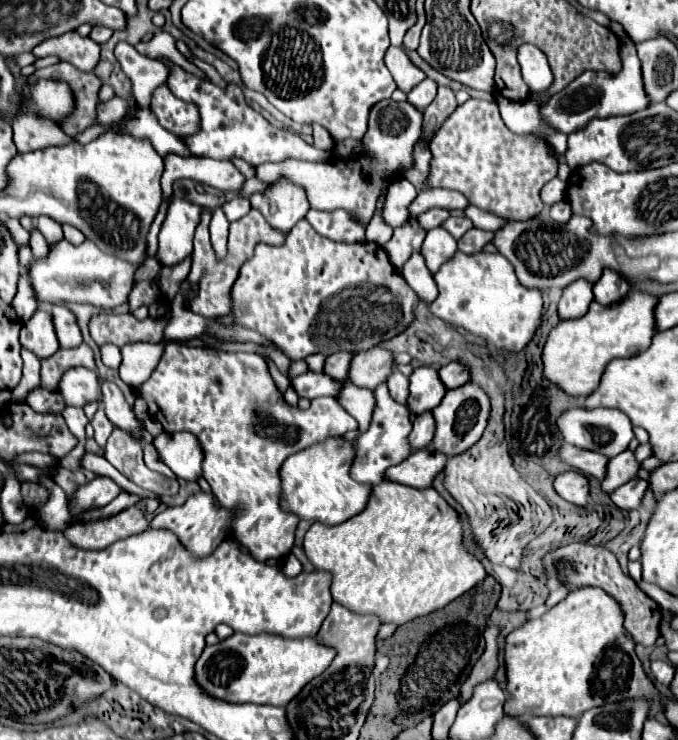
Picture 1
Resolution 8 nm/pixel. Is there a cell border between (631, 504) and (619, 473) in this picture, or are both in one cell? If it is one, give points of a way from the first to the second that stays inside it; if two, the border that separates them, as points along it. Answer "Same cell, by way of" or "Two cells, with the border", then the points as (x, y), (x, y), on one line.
Two cells, with the border (610, 495), (619, 486), (637, 477)

